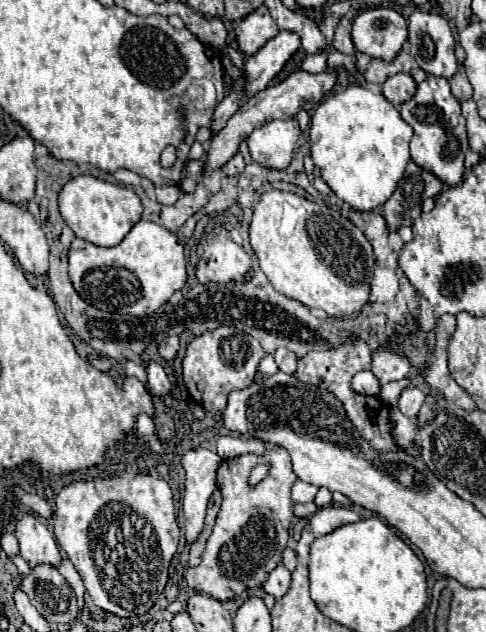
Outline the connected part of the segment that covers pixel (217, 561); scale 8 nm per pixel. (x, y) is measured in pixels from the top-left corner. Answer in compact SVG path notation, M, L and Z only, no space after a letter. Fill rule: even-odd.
M270 448L266 456L242 454L220 464L218 488L222 492L222 506L206 542L202 562L186 572L190 588L224 602L238 598L244 590L260 588L266 582L268 574L282 562L282 552L288 542L288 526L294 518L290 500L294 480L296 474L284 448ZM262 462L270 464L270 474L256 488L250 488L248 474Z

